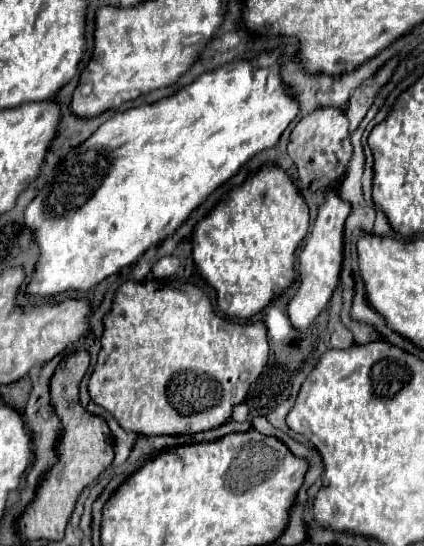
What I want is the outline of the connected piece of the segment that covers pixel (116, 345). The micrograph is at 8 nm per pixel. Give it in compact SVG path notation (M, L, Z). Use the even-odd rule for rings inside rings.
M129 280L117 290L113 310L105 318L105 332L103 332L103 338L101 338L103 348L99 352L97 366L95 366L91 380L89 380L89 396L95 404L103 406L109 414L113 414L125 432L135 432L135 434L143 434L143 436L173 436L173 434L199 434L199 432L215 430L231 418L233 406L237 406L245 400L249 386L259 378L263 366L267 364L267 358L269 358L267 328L265 328L263 322L239 324L239 322L229 322L229 320L217 316L213 306L211 306L211 300L205 296L205 292L201 292L193 284L181 284L181 286L173 284L169 288L165 288L161 284L165 284L165 282L155 282L155 280L133 282L133 280Z

